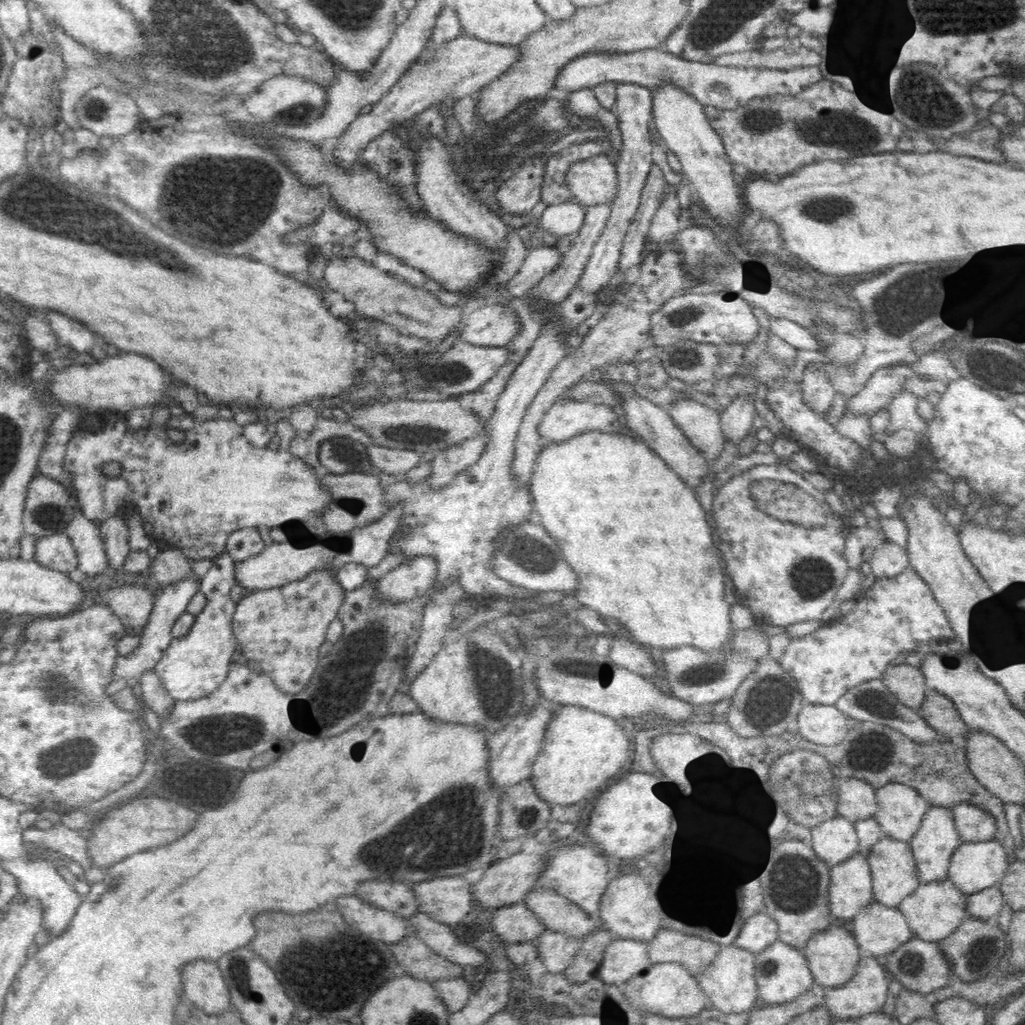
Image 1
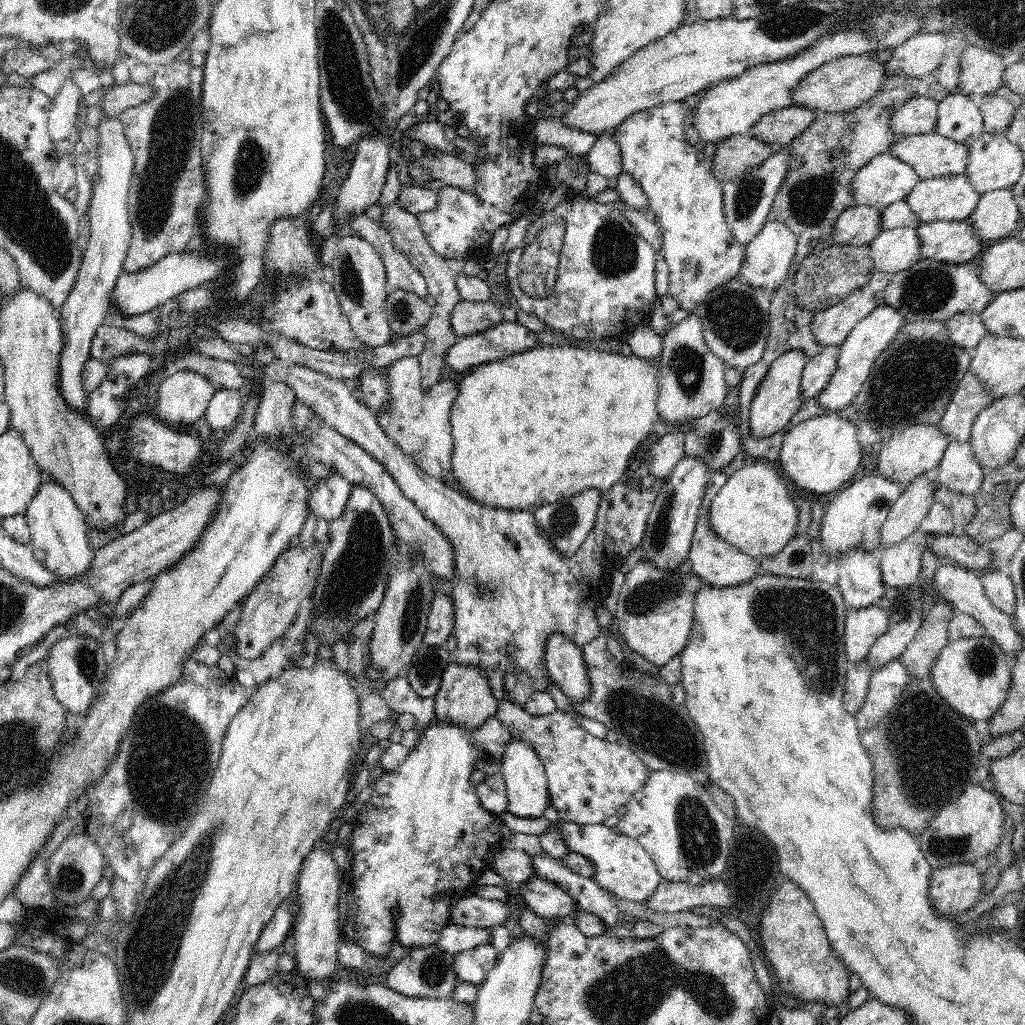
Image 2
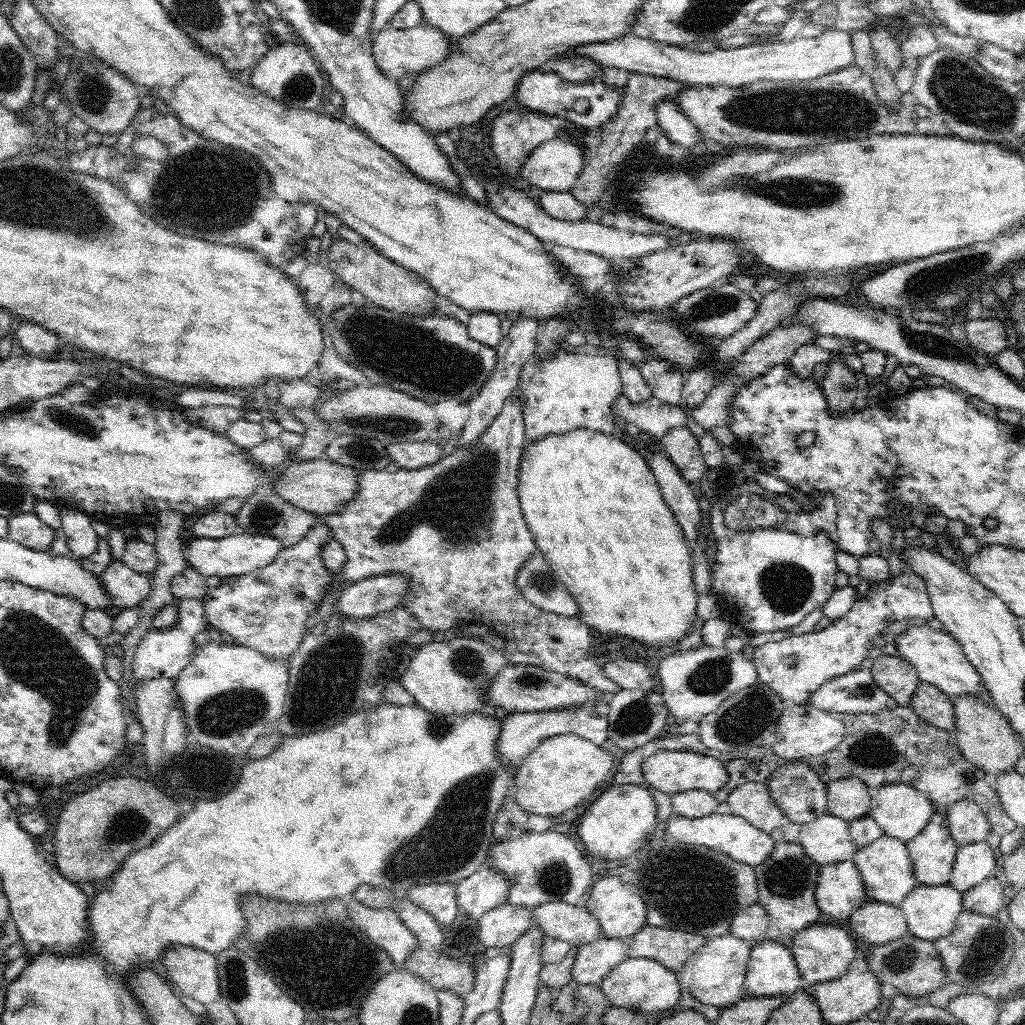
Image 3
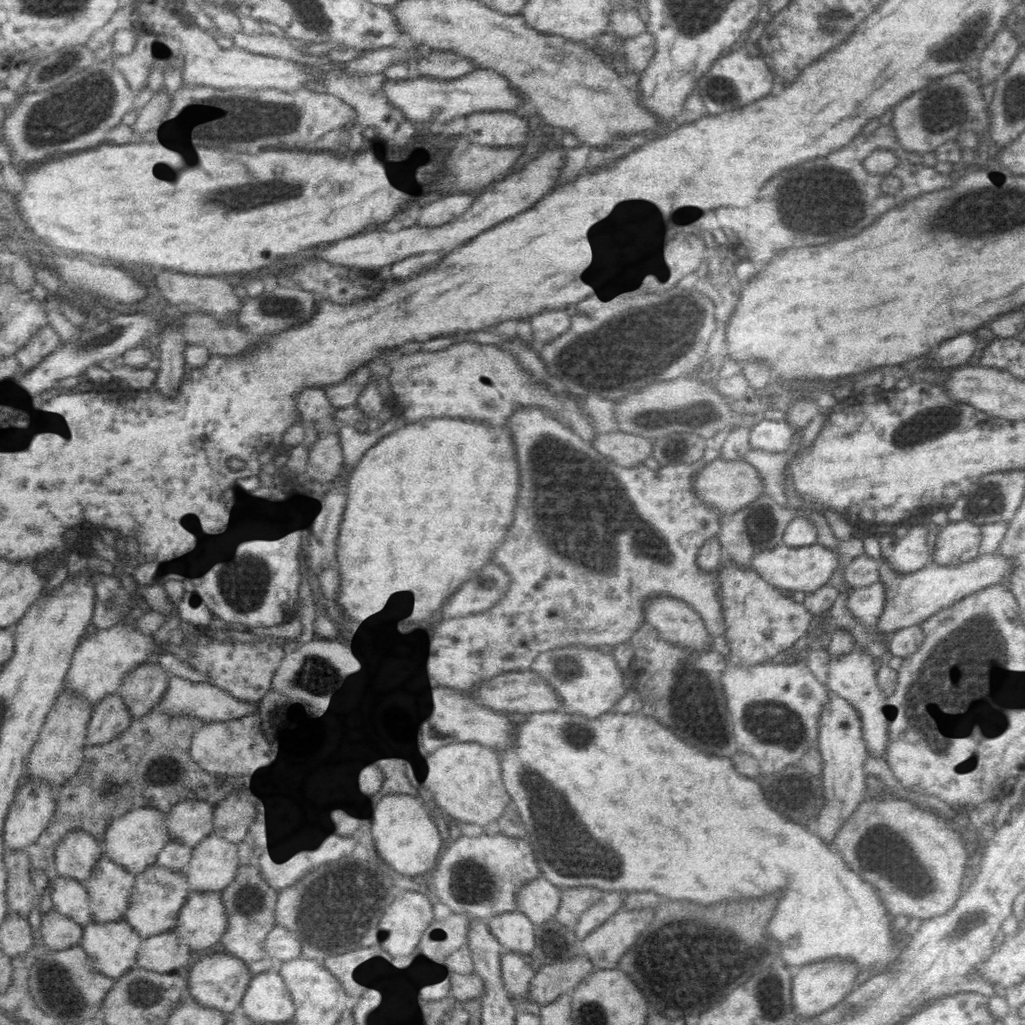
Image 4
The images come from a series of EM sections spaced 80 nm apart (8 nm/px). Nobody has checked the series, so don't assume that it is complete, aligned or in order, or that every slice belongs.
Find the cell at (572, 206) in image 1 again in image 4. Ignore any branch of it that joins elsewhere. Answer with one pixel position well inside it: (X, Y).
(441, 211)

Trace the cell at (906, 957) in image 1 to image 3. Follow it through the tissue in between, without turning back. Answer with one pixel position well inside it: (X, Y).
(911, 965)

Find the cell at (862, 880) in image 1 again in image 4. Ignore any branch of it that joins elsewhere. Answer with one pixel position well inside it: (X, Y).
(201, 922)

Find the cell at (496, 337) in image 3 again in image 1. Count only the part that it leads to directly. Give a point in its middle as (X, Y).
(491, 325)

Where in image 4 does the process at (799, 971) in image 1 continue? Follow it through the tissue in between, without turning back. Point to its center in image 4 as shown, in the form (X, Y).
(265, 1002)

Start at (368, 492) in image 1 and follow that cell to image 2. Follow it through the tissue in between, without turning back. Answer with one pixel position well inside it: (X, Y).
(465, 699)

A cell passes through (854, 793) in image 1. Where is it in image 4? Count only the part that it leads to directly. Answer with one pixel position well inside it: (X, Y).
(190, 823)

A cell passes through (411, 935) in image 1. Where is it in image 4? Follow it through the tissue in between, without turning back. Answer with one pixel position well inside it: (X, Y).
(549, 982)

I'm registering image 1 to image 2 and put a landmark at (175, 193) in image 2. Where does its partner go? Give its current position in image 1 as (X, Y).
(772, 141)

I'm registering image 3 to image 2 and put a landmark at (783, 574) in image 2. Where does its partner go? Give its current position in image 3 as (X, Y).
(498, 808)

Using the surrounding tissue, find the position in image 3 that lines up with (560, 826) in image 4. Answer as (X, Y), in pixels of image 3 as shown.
(455, 822)

